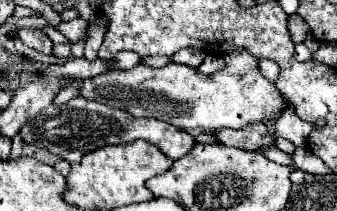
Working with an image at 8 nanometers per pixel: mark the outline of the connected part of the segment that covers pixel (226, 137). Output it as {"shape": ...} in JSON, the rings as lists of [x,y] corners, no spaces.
{"shape":[[[252,123],[248,129],[218,129],[214,131],[214,137],[222,145],[238,147],[244,151],[262,151],[264,147],[276,145],[276,137],[268,131],[264,123]]]}

